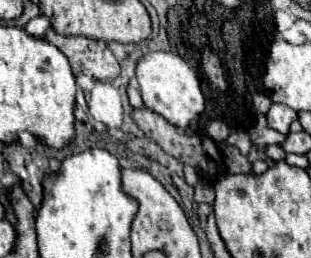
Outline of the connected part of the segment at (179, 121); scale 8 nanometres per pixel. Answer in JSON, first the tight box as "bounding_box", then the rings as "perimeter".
{"bounding_box":[137,52,205,128],"perimeter":[[[149,52],[137,64],[137,80],[141,84],[141,96],[149,110],[163,116],[167,122],[179,128],[189,128],[197,124],[203,110],[205,98],[199,86],[197,72],[177,54],[171,52]]]}

